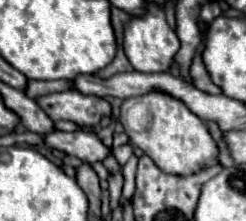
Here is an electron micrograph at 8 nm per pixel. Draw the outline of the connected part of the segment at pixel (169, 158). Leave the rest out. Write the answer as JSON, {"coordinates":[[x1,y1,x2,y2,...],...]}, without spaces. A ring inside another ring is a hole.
{"coordinates":[[148,93,126,99,118,119,124,125,130,141,168,175,188,177,218,163,220,147,208,133,206,125,184,103,178,103,164,93]]}

